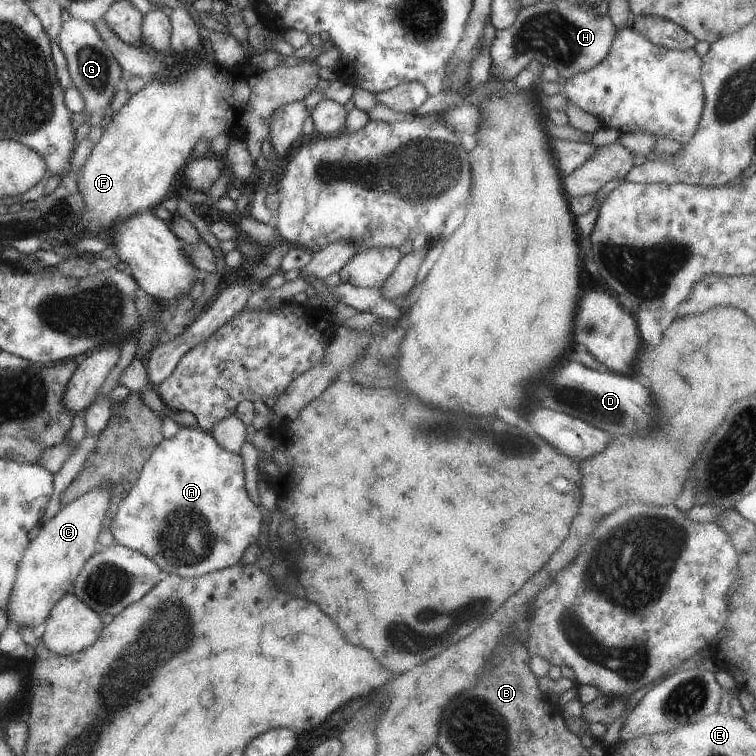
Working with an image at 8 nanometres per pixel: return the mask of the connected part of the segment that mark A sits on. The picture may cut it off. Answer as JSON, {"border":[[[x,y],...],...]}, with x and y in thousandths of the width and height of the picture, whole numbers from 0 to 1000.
{"border":[[[259,562],[250,565],[237,563],[237,569],[234,569],[231,577],[226,577],[226,579],[221,579],[220,582],[213,581],[213,585],[200,597],[200,601],[197,601],[194,608],[189,612],[179,638],[171,644],[168,653],[165,653],[160,664],[155,668],[149,679],[149,685],[147,685],[147,690],[144,692],[143,702],[148,706],[149,718],[173,725],[173,728],[189,733],[200,743],[205,743],[210,754],[214,754],[221,761],[253,765],[313,746],[321,733],[321,728],[329,720],[339,717],[343,704],[345,704],[345,677],[343,677],[340,668],[335,667],[329,660],[327,649],[324,649],[323,638],[321,615],[319,614],[319,604],[316,602],[298,598],[292,590],[284,587],[284,582],[279,579],[278,571],[271,571]]]}

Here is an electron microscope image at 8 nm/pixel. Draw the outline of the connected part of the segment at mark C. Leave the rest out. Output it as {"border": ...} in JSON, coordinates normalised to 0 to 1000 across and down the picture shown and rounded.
{"border":[[[139,640],[107,653],[53,696],[46,712],[37,717],[22,743],[17,778],[7,802],[9,823],[21,825],[22,833],[44,831],[58,823],[73,796],[95,776],[102,758],[126,730],[126,717],[134,702],[136,685],[144,672],[144,646]]]}

